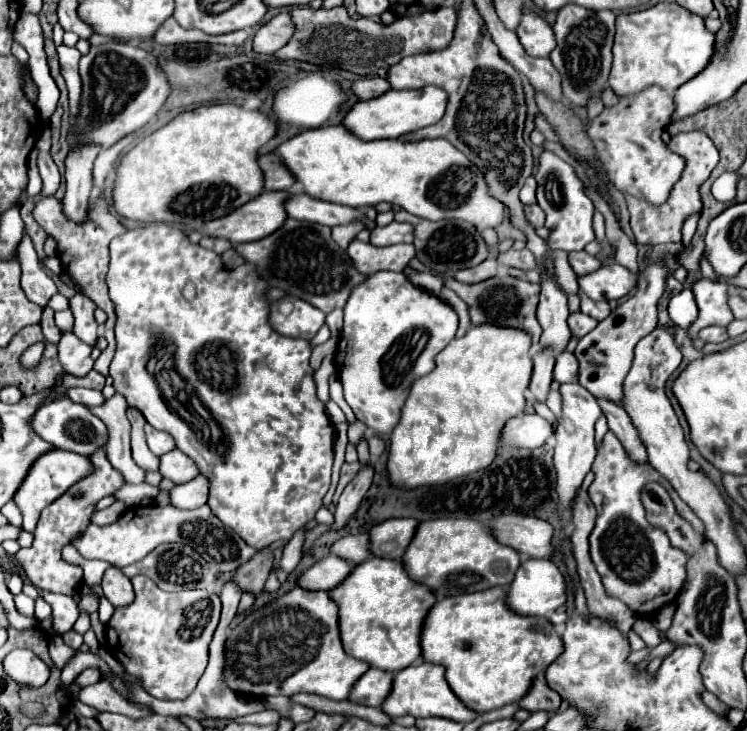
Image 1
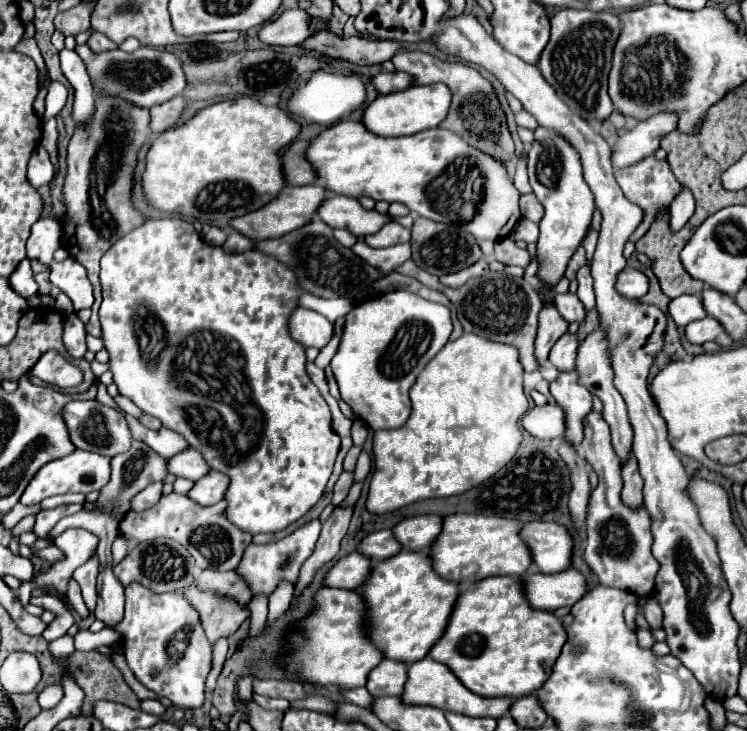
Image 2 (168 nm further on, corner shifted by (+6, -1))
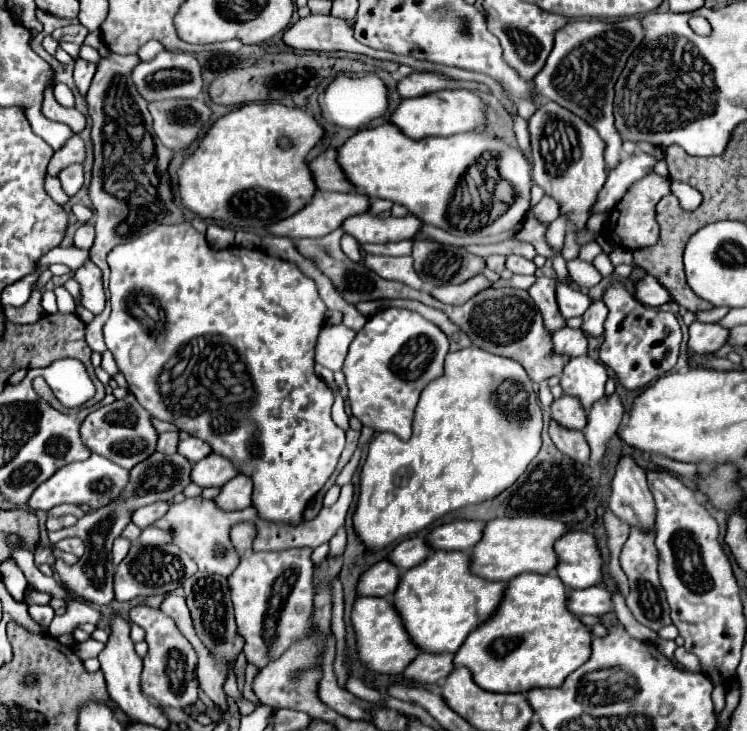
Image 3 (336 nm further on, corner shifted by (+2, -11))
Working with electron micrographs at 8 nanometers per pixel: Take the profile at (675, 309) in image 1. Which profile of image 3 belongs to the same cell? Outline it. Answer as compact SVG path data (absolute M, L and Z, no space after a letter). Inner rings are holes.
M722 306L722 308L712 308L712 310L708 310L708 312L698 312L696 314L696 318L700 320L700 322L718 322L724 314L728 314L728 306Z

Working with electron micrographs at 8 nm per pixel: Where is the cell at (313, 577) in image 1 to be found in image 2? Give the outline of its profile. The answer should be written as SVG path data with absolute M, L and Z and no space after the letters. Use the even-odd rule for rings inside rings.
M352 552L340 558L324 576L322 584L328 588L342 588L342 590L356 590L370 574L370 560L364 558L360 552Z

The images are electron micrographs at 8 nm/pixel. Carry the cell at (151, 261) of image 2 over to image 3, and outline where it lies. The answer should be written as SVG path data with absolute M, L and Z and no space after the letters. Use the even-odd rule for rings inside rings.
M190 222L174 224L174 226L158 226L152 232L134 238L126 244L120 244L108 254L110 264L110 302L112 312L104 326L104 342L108 350L114 354L120 372L126 376L132 394L138 402L158 420L172 422L180 430L190 432L196 438L206 440L212 446L212 452L230 458L240 474L246 474L254 482L252 504L264 516L264 520L272 522L290 522L302 520L302 512L306 504L316 496L316 492L326 484L330 474L334 472L338 458L344 450L344 430L338 428L330 416L332 408L332 390L314 374L314 352L318 342L318 332L326 320L326 304L318 294L316 282L306 276L294 262L276 258L266 254L260 248L226 248L226 250L212 250L206 242L206 236L196 232Z

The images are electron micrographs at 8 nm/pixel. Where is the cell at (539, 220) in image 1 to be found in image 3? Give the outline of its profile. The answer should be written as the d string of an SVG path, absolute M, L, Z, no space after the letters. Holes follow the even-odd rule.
M544 196L538 206L534 206L534 214L538 220L550 224L560 216L560 204L552 196Z

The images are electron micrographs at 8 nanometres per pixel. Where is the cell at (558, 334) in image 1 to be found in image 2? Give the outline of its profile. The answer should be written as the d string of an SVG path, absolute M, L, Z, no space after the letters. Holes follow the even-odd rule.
M538 128L534 132L536 140L528 152L528 176L530 186L544 206L544 218L540 220L540 236L538 236L538 248L536 248L536 262L538 262L538 274L536 278L542 282L540 300L544 306L554 304L552 298L544 296L546 292L554 292L556 284L564 276L566 264L572 258L572 254L580 248L592 220L594 212L594 198L588 190L588 184L582 178L582 166L580 158L576 158L576 150L564 142L558 134L552 134L544 128Z

